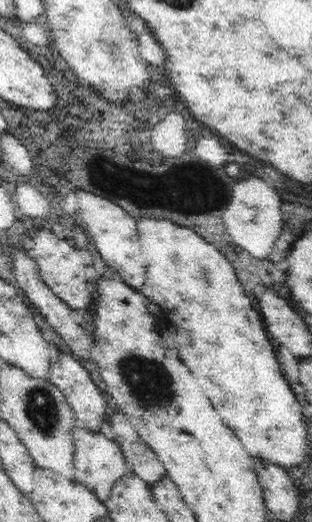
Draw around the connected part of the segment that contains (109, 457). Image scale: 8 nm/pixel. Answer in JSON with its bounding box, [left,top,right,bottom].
[74,428,134,503]

